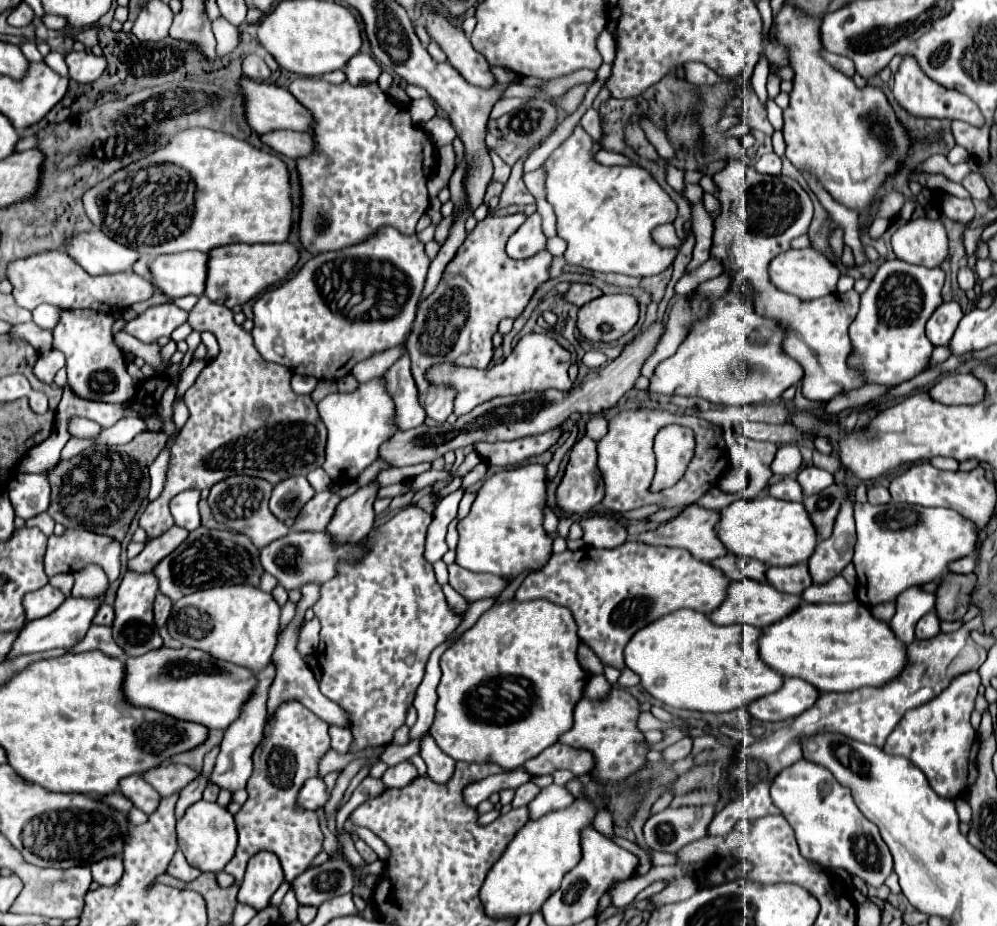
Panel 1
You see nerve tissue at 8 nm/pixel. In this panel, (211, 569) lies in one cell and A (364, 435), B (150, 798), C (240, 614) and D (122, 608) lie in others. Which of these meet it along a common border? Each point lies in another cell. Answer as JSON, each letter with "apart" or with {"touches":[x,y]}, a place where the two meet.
{"A":"apart","B":"apart","C":{"touches":[217,586]},"D":{"touches":[156,581]}}

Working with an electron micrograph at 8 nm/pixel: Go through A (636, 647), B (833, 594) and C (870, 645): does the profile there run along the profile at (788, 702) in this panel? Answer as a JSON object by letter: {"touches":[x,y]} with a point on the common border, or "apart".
{"A":{"touches":[767,694]},"B":"apart","C":{"touches":[805,680]}}

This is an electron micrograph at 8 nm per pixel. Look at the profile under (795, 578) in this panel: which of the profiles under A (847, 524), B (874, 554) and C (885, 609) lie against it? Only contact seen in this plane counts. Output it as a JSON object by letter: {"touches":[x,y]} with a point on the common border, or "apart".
{"A":{"touches":[810,572]},"B":"apart","C":"apart"}

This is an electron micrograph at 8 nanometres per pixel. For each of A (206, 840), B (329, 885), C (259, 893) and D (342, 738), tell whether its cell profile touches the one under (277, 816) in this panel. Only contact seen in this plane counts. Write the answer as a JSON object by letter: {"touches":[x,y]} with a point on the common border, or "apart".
{"A":{"touches":[237,841]},"B":{"touches":[299,874]},"C":{"touches":[271,852]},"D":{"touches":[329,735]}}

